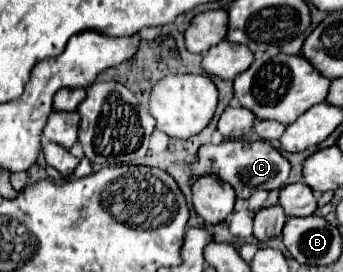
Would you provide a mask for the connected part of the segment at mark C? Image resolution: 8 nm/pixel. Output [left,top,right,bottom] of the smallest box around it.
[190,139,290,199]

